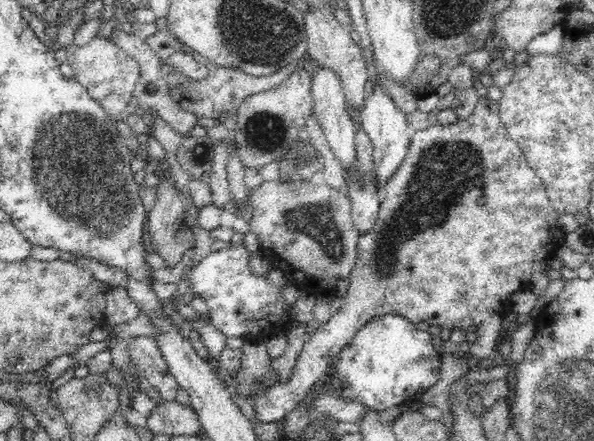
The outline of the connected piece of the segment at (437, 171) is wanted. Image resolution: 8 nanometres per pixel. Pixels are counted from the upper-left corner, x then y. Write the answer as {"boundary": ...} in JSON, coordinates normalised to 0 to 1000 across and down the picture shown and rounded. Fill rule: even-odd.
{"boundary":[[[820,218],[808,220],[800,247],[786,270],[771,268],[771,277],[751,286],[731,279],[722,281],[719,290],[694,295],[685,351],[670,379],[670,385],[652,408],[648,429],[650,447],[641,458],[631,510],[604,535],[599,594],[588,621],[589,651],[576,680],[576,696],[566,705],[549,735],[532,739],[535,741],[532,744],[532,755],[515,771],[487,864],[483,868],[465,866],[441,898],[426,898],[426,927],[429,930],[434,959],[451,961],[476,955],[481,939],[492,934],[529,875],[537,873],[549,859],[562,819],[567,814],[567,805],[588,782],[603,755],[603,748],[630,721],[646,717],[646,712],[672,714],[697,737],[707,730],[717,730],[724,739],[737,737],[747,748],[754,746],[759,753],[764,748],[798,746],[805,769],[795,780],[790,805],[811,816],[816,810],[833,810],[835,771],[838,771],[845,746],[843,730],[859,698],[860,669],[870,660],[891,655],[896,630],[894,621],[899,615],[897,596],[904,590],[921,592],[928,580],[934,578],[936,567],[951,553],[949,540],[953,540],[953,531],[939,512],[941,483],[928,469],[926,451],[918,440],[918,417],[899,385],[892,381],[877,336],[867,317],[857,311],[852,288],[843,279],[840,234],[822,227]]]}

